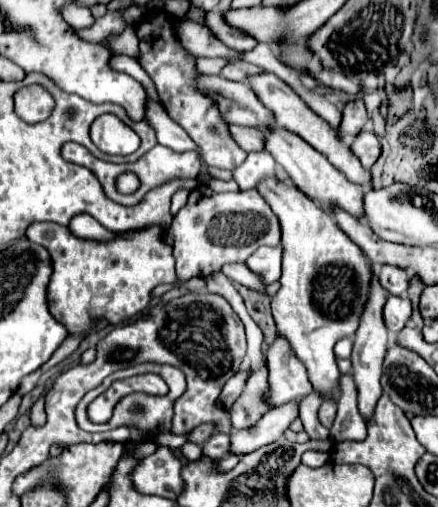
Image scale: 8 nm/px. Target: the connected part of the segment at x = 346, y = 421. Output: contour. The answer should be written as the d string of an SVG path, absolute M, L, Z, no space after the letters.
M351 375L339 377L339 409L331 427L333 443L339 441L361 441L367 435L367 425L357 407L357 387Z

